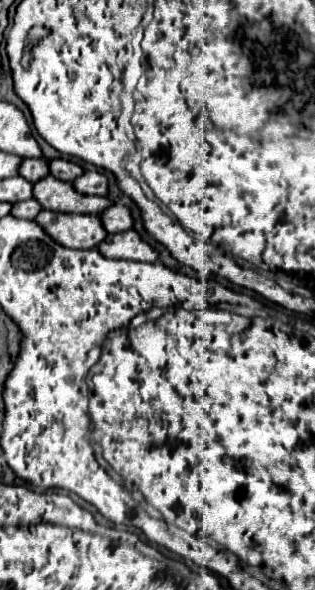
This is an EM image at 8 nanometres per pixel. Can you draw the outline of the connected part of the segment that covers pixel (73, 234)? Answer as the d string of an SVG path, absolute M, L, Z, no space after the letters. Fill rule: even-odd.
M40 210L34 222L60 246L66 248L96 248L106 238L102 222L92 214L62 214Z

